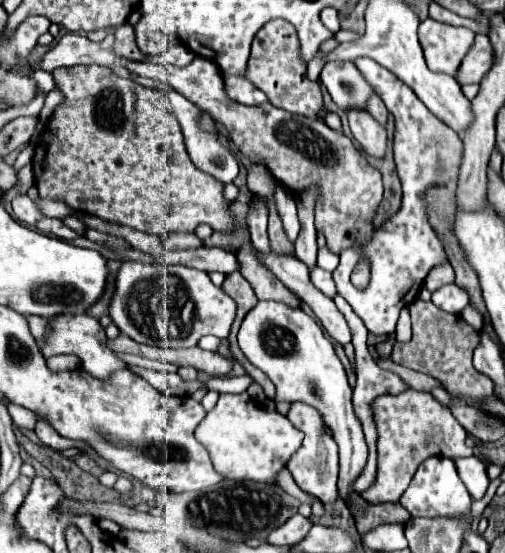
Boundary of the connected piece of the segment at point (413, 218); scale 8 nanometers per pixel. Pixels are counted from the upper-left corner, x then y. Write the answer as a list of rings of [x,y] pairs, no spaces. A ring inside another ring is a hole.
[[[368,57],[356,59],[354,65],[362,71],[366,81],[376,89],[376,93],[386,103],[386,109],[394,115],[394,123],[396,123],[396,129],[394,129],[394,159],[396,159],[398,175],[400,175],[400,181],[402,181],[402,205],[390,219],[386,219],[378,229],[374,229],[368,243],[354,243],[352,247],[342,249],[340,265],[334,271],[334,283],[336,283],[338,293],[352,305],[356,315],[364,321],[368,331],[372,331],[374,335],[392,335],[396,331],[396,321],[398,321],[400,309],[406,307],[412,301],[412,297],[418,295],[428,271],[434,265],[440,265],[440,263],[446,261],[444,247],[436,239],[436,233],[432,231],[432,227],[428,223],[426,205],[424,205],[422,195],[430,185],[444,185],[444,183],[450,183],[450,181],[458,179],[458,169],[460,169],[460,161],[462,161],[462,141],[450,127],[446,127],[440,119],[436,119],[424,107],[424,103],[414,95],[414,91],[406,83],[402,83],[394,73],[390,73],[388,69],[384,69],[382,65],[378,65],[376,61],[372,61]],[[362,259],[368,261],[370,283],[368,283],[366,289],[356,289],[350,281],[350,275]]]

